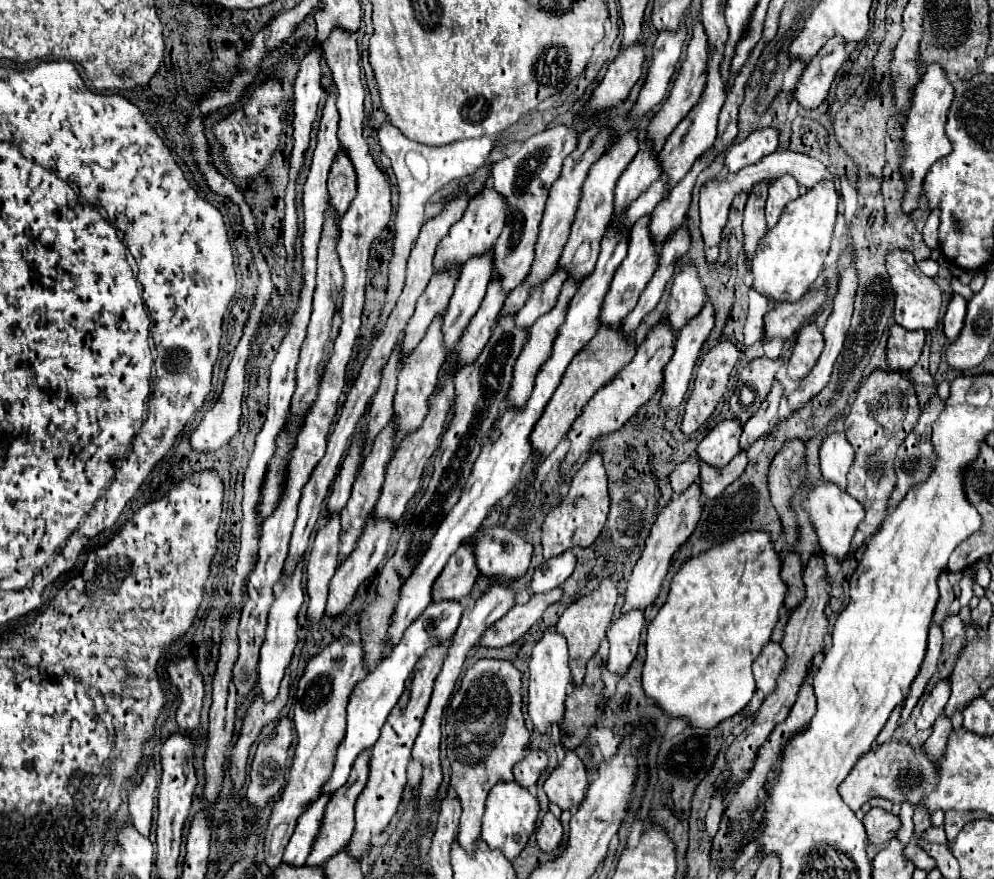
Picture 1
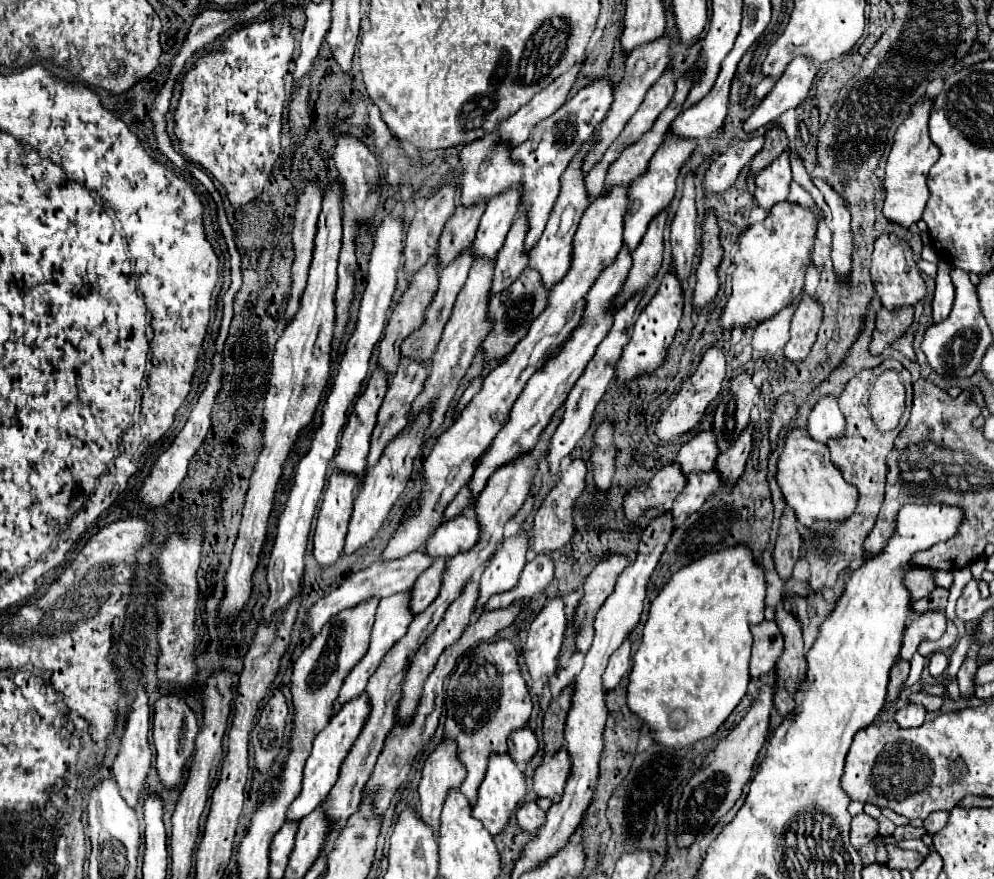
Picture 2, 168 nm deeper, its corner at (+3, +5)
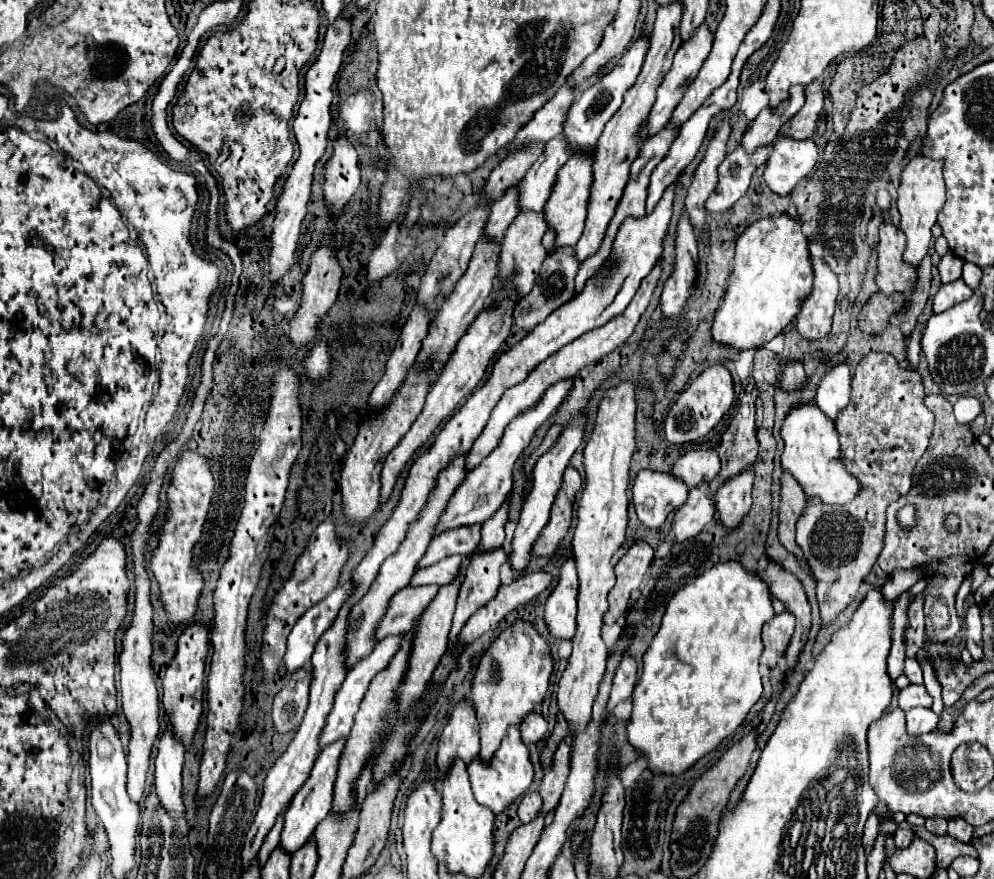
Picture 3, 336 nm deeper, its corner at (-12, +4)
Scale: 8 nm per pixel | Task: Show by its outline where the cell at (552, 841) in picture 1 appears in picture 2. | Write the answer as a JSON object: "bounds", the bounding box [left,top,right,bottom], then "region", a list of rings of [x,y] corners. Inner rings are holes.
{"bounds":[517,802,545,834],"region":[[[521,802],[521,806],[517,808],[517,824],[533,834],[537,832],[537,828],[545,822],[545,812],[535,804],[535,802]]]}

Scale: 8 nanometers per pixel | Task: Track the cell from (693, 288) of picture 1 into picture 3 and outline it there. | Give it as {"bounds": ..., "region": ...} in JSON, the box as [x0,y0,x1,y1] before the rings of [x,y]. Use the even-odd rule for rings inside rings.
{"bounds":[686,123,730,231],"region":[[[722,123],[712,139],[712,143],[706,149],[706,155],[702,159],[702,163],[698,165],[698,169],[694,171],[694,179],[692,185],[688,189],[688,197],[686,197],[686,213],[690,217],[690,223],[694,229],[704,231],[706,227],[706,199],[712,193],[712,189],[716,187],[718,181],[718,165],[720,161],[724,161],[726,155],[726,141],[730,135],[730,125]]]}

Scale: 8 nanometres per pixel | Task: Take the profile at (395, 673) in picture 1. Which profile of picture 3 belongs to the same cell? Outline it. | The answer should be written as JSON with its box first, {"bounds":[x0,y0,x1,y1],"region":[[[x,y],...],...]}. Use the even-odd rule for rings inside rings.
{"bounds":[280,737,344,853],"region":[[[344,737],[336,739],[334,743],[328,743],[324,747],[324,753],[320,753],[320,761],[316,761],[316,769],[312,769],[312,777],[308,777],[308,785],[296,793],[292,799],[286,815],[284,815],[284,829],[282,829],[282,839],[280,847],[288,853],[294,853],[308,841],[308,837],[314,833],[316,825],[332,811],[332,793],[334,793],[334,783],[336,783],[336,773],[338,773],[338,759],[344,749]]]}

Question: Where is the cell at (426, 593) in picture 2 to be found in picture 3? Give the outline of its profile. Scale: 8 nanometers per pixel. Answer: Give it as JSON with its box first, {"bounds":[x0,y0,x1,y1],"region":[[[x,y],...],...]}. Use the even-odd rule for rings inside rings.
{"bounds":[376,585,440,639],"region":[[[424,585],[416,589],[404,587],[400,593],[396,593],[396,597],[390,601],[384,621],[380,623],[380,633],[376,633],[376,639],[384,639],[392,633],[408,633],[414,627],[416,619],[438,595],[438,589],[440,585]]]}

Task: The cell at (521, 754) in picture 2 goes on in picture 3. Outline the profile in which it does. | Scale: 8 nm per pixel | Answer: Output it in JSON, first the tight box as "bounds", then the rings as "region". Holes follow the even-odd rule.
{"bounds":[520,713,548,745],"region":[[[530,713],[528,717],[524,717],[522,725],[520,725],[520,733],[522,733],[522,741],[526,745],[534,745],[534,743],[540,743],[544,733],[548,729],[548,723],[546,719],[540,715],[540,713]]]}

